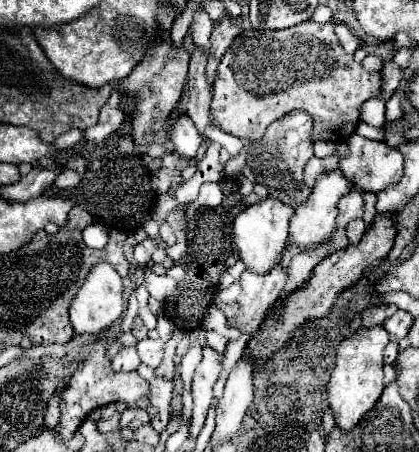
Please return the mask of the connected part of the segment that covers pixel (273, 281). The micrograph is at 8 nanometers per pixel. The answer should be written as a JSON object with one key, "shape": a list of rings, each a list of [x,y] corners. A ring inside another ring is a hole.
{"shape":[[[274,264],[272,270],[266,274],[244,270],[240,276],[240,284],[242,284],[242,294],[238,298],[240,312],[234,318],[234,322],[242,334],[254,336],[266,316],[266,310],[272,308],[272,304],[278,300],[286,284],[286,272],[282,264]]]}

